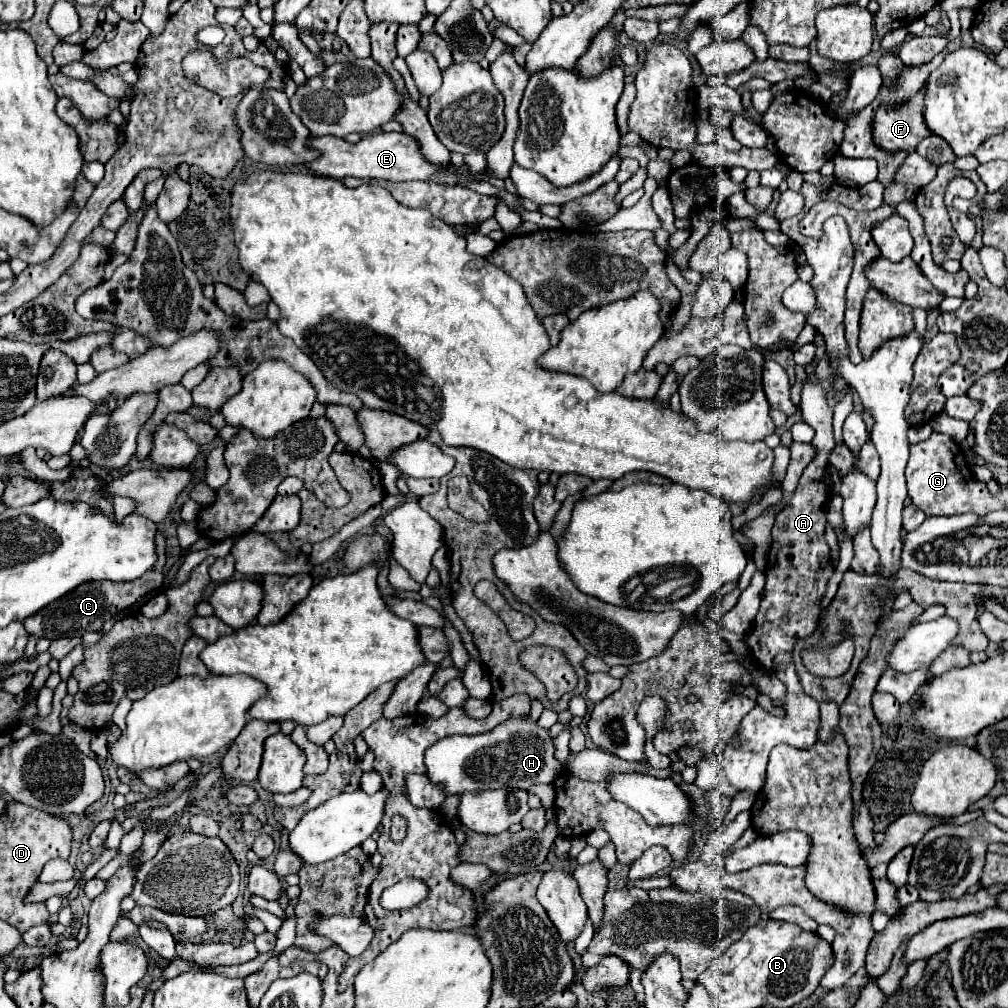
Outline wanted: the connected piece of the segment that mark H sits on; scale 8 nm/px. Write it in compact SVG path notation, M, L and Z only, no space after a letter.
M529 716L509 718L493 730L477 736L447 736L425 752L427 778L443 786L447 796L481 788L521 788L533 784L553 784L561 776L561 762L555 758L553 738L547 728L537 726Z

